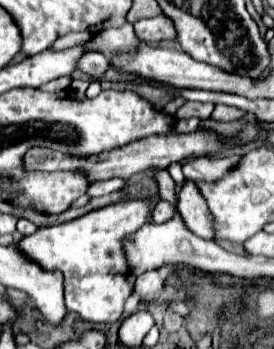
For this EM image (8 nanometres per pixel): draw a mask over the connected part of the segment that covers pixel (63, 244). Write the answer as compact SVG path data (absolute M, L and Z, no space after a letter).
M139 198L139 200L123 200L117 204L109 204L97 210L91 210L71 222L63 222L59 226L49 226L49 228L39 228L35 234L25 236L19 242L19 248L35 262L41 264L45 270L61 270L65 274L65 306L69 312L79 314L87 322L95 324L113 324L121 318L123 314L123 304L131 296L133 286L127 282L127 258L121 248L123 238L131 232L135 232L139 226L147 222L149 210L151 210L153 200L151 198Z

